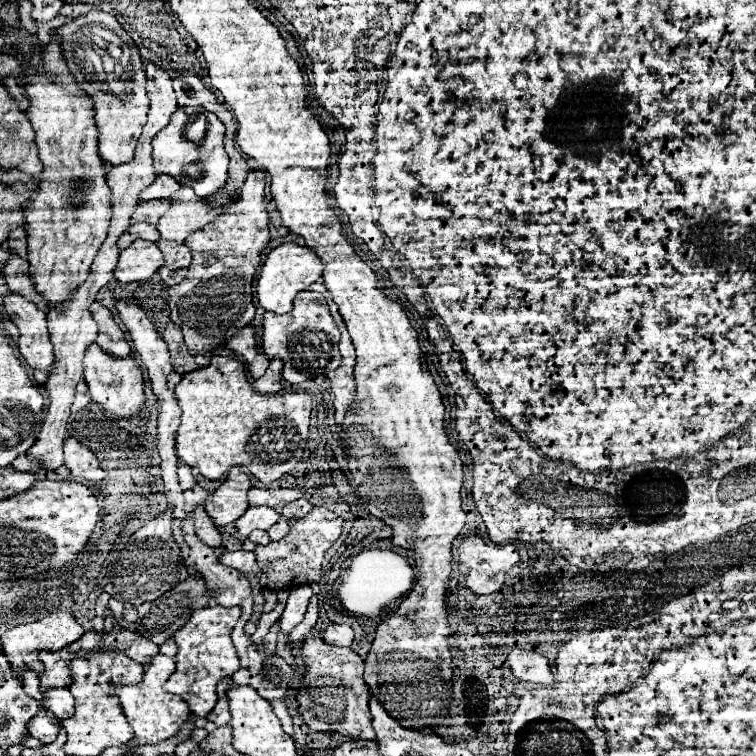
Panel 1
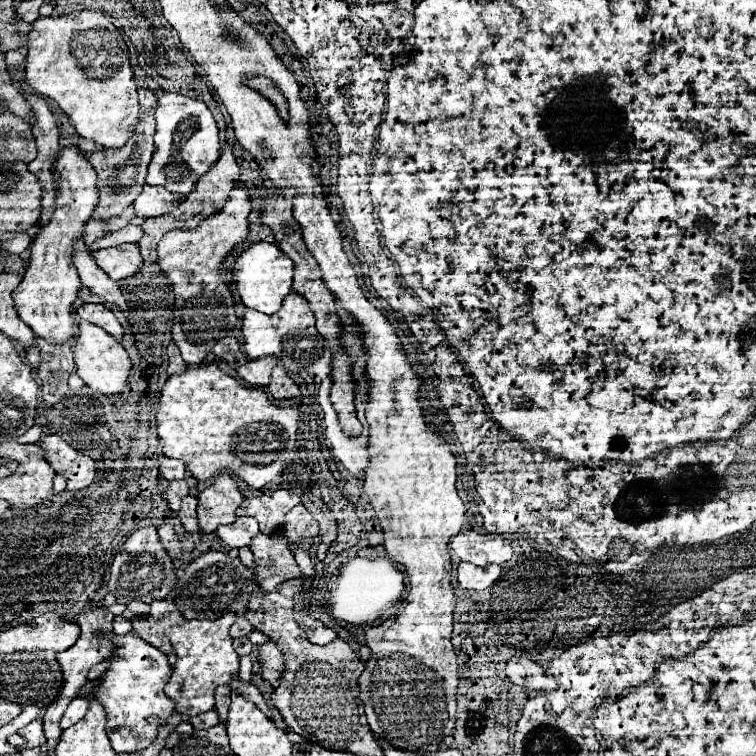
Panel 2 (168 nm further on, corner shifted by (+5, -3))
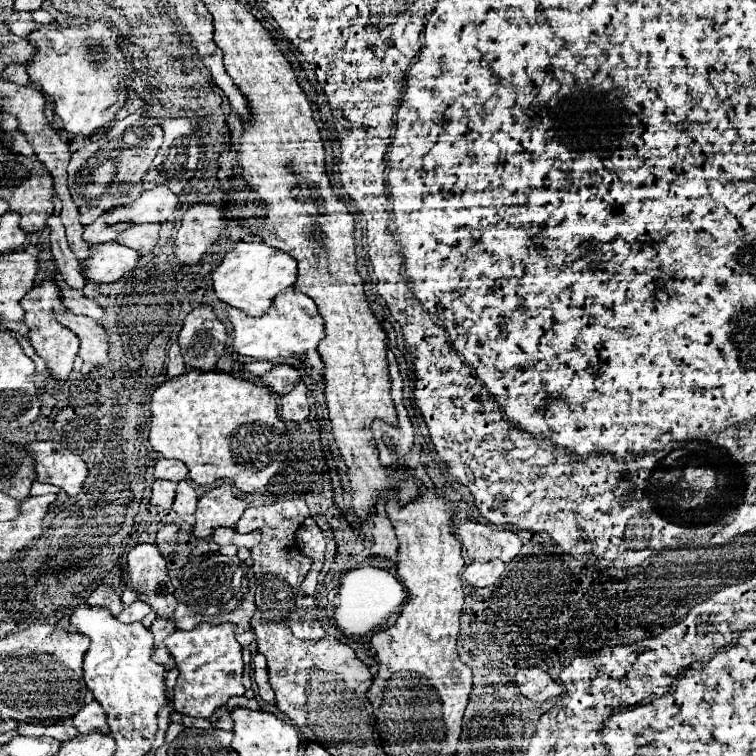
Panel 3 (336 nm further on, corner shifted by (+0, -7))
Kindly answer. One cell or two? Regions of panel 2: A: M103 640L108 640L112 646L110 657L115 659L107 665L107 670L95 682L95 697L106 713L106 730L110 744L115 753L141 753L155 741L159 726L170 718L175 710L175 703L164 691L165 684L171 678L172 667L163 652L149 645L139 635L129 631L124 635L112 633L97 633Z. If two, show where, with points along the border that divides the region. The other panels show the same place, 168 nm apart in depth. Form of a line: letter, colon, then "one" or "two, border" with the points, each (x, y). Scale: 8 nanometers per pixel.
A: one

